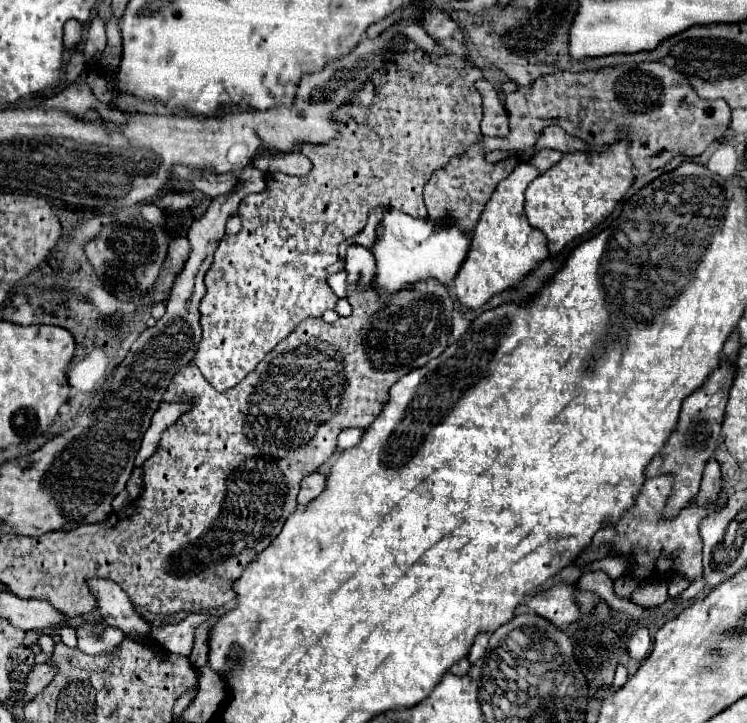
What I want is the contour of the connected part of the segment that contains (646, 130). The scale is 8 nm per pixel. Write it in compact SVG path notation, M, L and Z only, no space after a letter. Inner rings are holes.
M664 63L544 75L528 87L510 93L506 97L506 111L510 117L510 133L502 139L488 139L484 145L486 153L494 149L532 149L548 125L558 125L588 145L616 143L624 129L630 139L630 159L638 175L664 167L676 155L700 157L730 125L730 107L724 99L700 99L694 95L690 83L686 83L686 77Z

